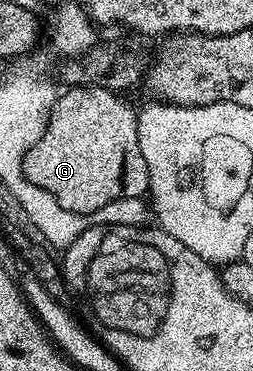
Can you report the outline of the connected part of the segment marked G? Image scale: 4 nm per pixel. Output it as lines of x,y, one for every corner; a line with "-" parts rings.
71,86
51,108
41,142
27,151
23,173
33,186
49,190
65,210
85,214
104,211
114,200
135,202
149,192
149,170
139,145
139,118
124,97
108,88

